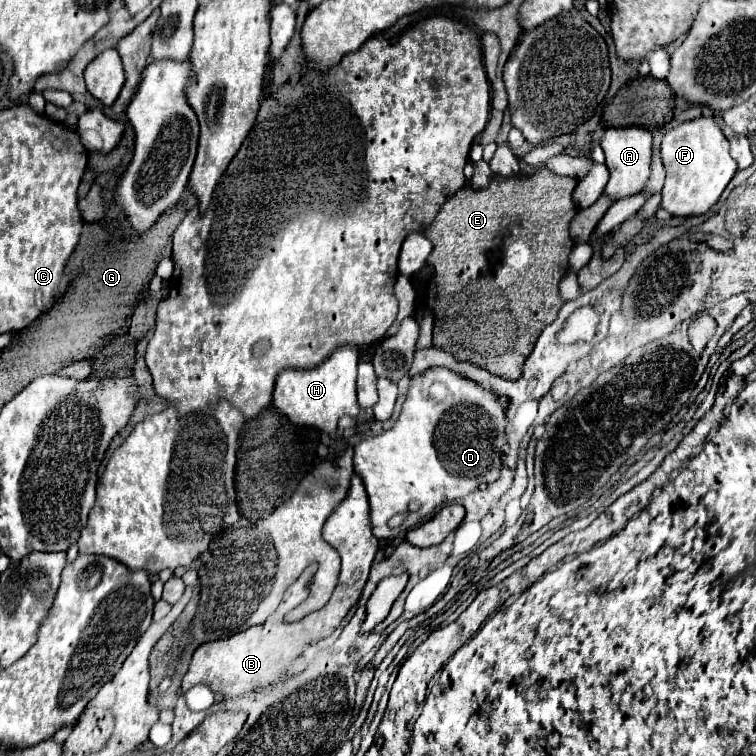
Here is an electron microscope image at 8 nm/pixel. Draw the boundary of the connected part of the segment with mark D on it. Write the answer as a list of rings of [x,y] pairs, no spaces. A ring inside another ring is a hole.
[[[428,368],[428,370],[424,370],[424,372],[416,374],[416,376],[412,376],[412,380],[410,380],[410,390],[408,390],[408,394],[406,394],[406,402],[404,402],[404,406],[402,406],[402,412],[400,412],[396,424],[394,424],[390,430],[378,434],[378,436],[372,436],[372,438],[364,438],[364,440],[360,440],[360,442],[354,446],[354,470],[356,470],[356,474],[362,476],[364,486],[366,486],[366,492],[368,492],[368,500],[370,500],[370,526],[372,526],[374,536],[376,536],[376,538],[396,538],[400,532],[406,532],[406,530],[410,530],[412,526],[416,526],[418,520],[426,518],[426,516],[428,516],[430,512],[434,512],[440,504],[446,504],[446,502],[464,498],[464,496],[468,496],[470,492],[474,492],[474,490],[476,490],[478,486],[482,486],[482,484],[492,484],[492,482],[496,482],[498,476],[500,476],[500,468],[502,468],[502,448],[504,448],[506,442],[508,442],[506,426],[508,426],[508,418],[506,418],[504,408],[500,406],[498,396],[496,396],[494,390],[484,388],[484,386],[480,386],[478,382],[474,382],[474,380],[470,380],[470,378],[464,378],[464,376],[460,376],[460,374],[456,374],[456,372],[448,370],[448,368]],[[410,500],[418,500],[418,502],[422,504],[420,510],[418,510],[416,514],[408,514],[408,518],[404,520],[404,524],[402,524],[400,528],[390,530],[388,524],[386,524],[388,518],[392,518],[396,512],[406,512]]]

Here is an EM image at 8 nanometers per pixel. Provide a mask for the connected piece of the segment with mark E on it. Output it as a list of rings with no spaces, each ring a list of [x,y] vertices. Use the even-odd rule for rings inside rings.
[[[540,168],[534,176],[524,178],[494,176],[488,188],[462,188],[446,200],[434,224],[424,232],[434,246],[428,264],[436,268],[436,296],[430,294],[428,298],[428,306],[434,312],[434,346],[454,352],[458,360],[470,360],[472,364],[490,368],[490,372],[498,372],[498,376],[502,376],[502,372],[522,372],[522,356],[502,356],[502,352],[498,352],[498,340],[506,336],[502,324],[506,324],[506,312],[510,312],[510,296],[506,296],[510,288],[506,288],[506,280],[498,276],[498,268],[502,268],[502,244],[506,244],[506,236],[522,236],[522,260],[568,260],[574,248],[568,228],[578,212],[572,202],[574,188],[574,178]]]

